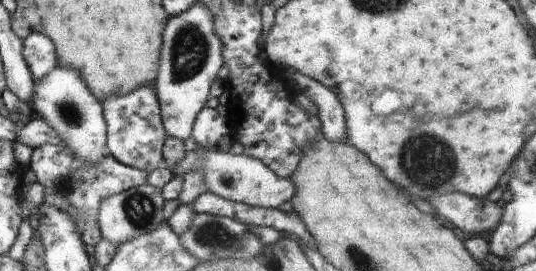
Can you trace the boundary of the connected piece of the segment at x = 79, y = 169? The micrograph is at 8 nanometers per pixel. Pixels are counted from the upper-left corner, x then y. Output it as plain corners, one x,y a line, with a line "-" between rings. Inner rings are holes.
49,143
33,150
29,168
35,173
36,181
45,187
44,203
55,205
57,209
73,214
75,221
78,222
78,231
83,241
86,245
93,247
97,247
99,241
102,240
99,205
102,205
107,197
116,196
119,193
128,192
131,188
146,184
150,175
146,170
122,165
110,154
97,165
83,165
83,161
79,161
79,157
73,157
73,153
65,149
64,145

